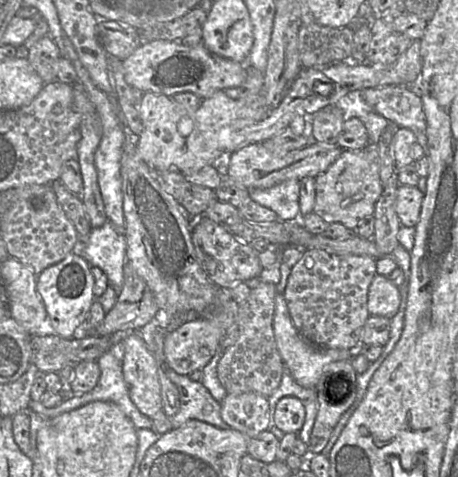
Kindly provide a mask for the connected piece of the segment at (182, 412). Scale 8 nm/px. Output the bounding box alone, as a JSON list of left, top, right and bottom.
[168,367,231,429]

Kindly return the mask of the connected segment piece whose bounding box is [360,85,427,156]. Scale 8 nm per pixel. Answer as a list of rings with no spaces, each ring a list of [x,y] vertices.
[[[389,85],[377,88],[367,88],[360,91],[361,96],[364,101],[372,108],[374,112],[384,117],[392,126],[395,128],[403,127],[410,129],[416,137],[416,142],[425,149],[426,156],[426,148],[427,148],[427,124],[425,120],[425,115],[423,111],[422,101],[419,95],[417,95],[414,91],[412,91],[412,87],[407,89],[406,85]]]

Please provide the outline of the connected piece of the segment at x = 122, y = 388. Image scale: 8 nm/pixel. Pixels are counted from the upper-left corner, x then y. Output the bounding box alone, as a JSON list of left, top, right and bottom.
[28,341,153,429]

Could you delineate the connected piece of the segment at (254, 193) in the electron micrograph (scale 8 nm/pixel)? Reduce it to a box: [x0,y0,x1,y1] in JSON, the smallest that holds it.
[248,180,300,221]

